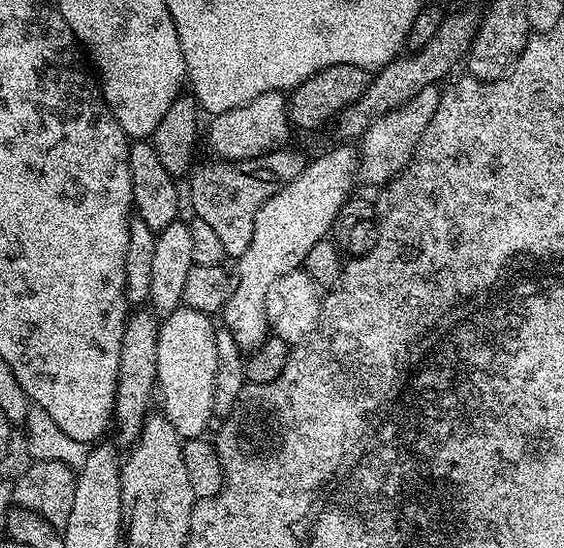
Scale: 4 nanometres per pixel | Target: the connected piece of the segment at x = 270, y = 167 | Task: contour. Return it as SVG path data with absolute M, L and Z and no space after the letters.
M288 149L271 150L269 154L241 162L211 160L205 166L195 167L191 175L192 187L186 190L187 201L188 198L192 201L191 213L210 224L229 259L240 258L242 252L250 248L250 240L254 237L254 216L258 216L258 208L262 208L262 204L266 204L274 192L290 184L290 180L304 171L306 158Z

